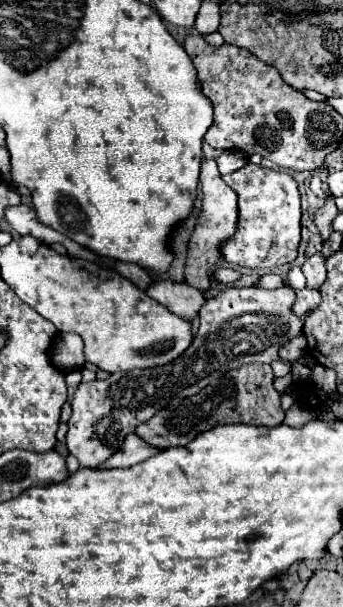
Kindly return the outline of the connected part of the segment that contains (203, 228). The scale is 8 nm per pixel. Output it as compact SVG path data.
M204 159L202 161L202 171L200 171L200 189L202 189L202 209L198 213L194 231L188 241L188 259L186 259L186 283L192 287L198 287L206 291L210 287L210 273L214 263L220 261L220 243L226 241L234 231L236 231L236 221L238 221L238 205L236 205L236 193L222 181L222 175L216 167L214 159Z

